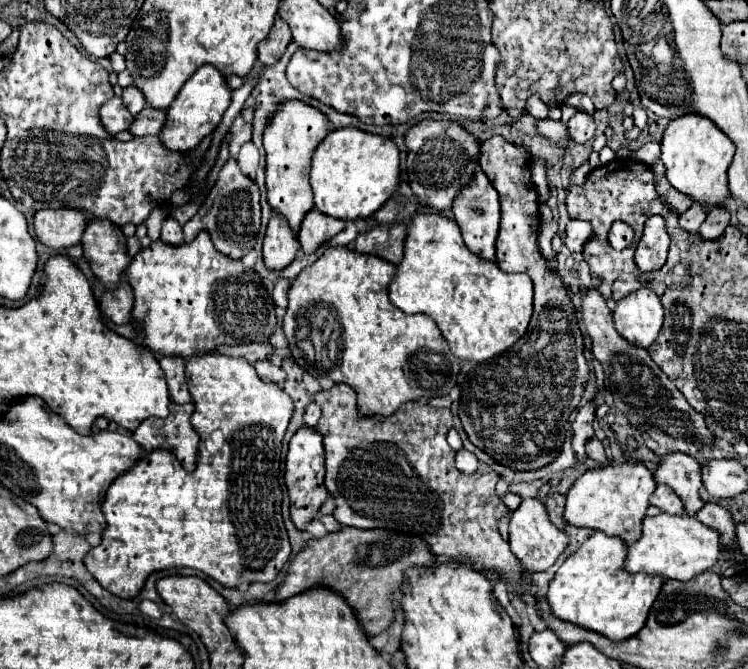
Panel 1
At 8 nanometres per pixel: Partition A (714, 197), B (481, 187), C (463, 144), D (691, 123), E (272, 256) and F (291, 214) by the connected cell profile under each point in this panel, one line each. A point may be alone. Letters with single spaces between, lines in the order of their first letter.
A D
B
C
E
F

